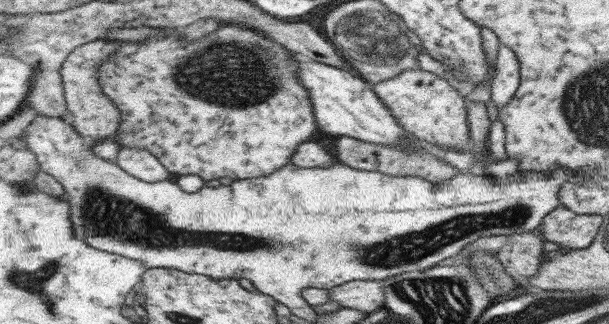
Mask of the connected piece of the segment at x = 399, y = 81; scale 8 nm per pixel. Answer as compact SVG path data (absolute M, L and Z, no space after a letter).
M421 68L409 69L392 79L372 85L372 88L392 115L397 117L399 124L426 144L458 151L469 149L471 129L466 98L438 74Z

